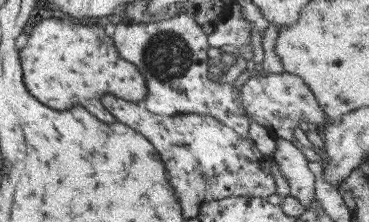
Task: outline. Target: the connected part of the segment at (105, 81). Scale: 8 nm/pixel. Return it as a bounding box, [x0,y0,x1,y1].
[20,18,147,122]

